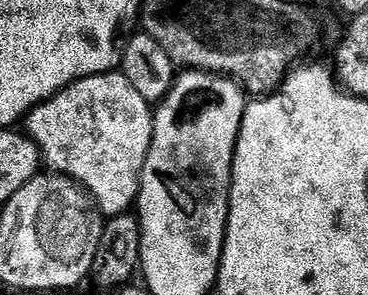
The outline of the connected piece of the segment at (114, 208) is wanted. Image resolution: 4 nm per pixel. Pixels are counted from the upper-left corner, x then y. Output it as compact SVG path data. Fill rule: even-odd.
M119 71L103 72L100 76L87 76L81 80L76 80L69 86L64 88L58 94L54 94L49 100L44 100L40 105L26 117L27 135L31 136L32 141L40 148L40 154L45 165L48 164L53 173L61 176L69 176L71 180L75 180L76 183L82 184L86 187L86 191L89 196L92 197L97 209L105 217L120 216L122 213L129 211L136 203L136 196L140 193L140 179L142 178L142 170L144 169L144 163L146 162L146 154L150 150L150 142L152 141L152 130L154 127L154 121L152 121L152 108L153 105L146 98L142 98L142 94L138 94L138 90L134 90L134 86L130 86L130 82Z

